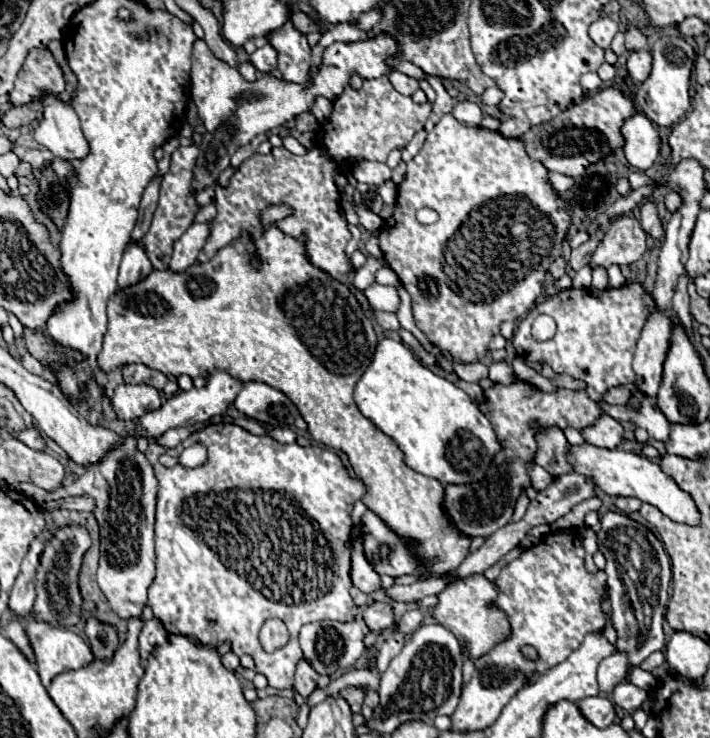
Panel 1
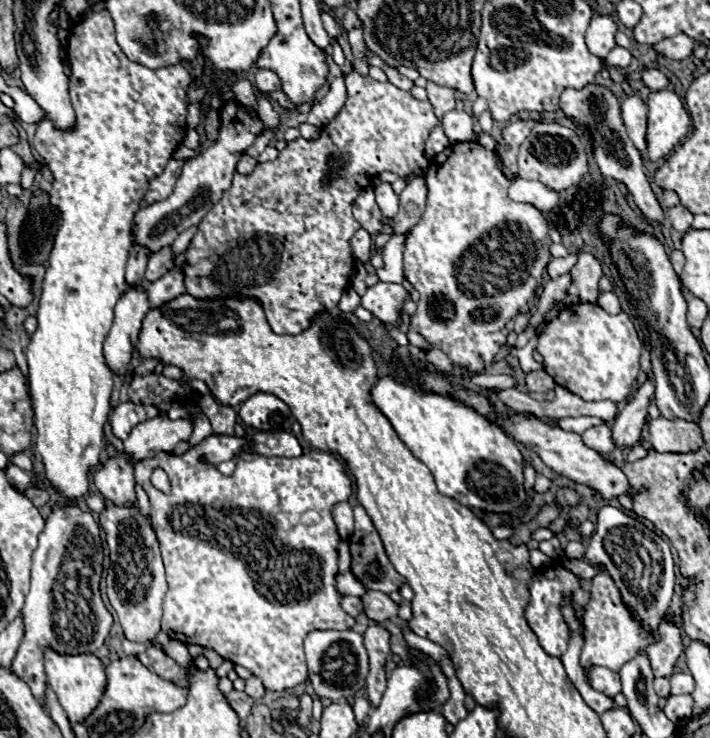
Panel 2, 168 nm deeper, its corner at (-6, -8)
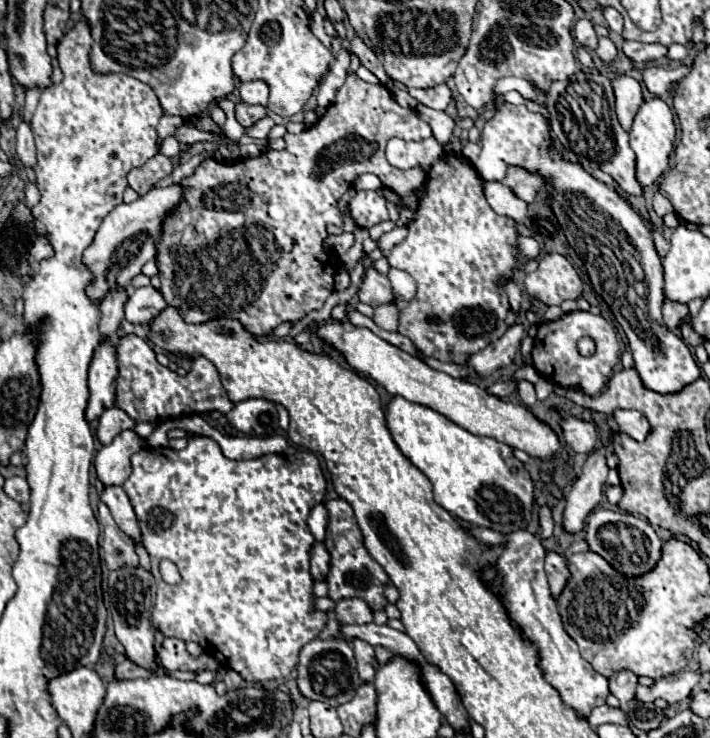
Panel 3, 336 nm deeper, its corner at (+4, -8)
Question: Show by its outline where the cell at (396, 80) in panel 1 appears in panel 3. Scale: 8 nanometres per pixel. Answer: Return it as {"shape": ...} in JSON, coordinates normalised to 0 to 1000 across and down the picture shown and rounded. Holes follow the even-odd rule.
{"shape":[[[496,50],[493,53],[493,58],[496,58],[496,69],[507,77],[507,83],[510,83],[510,88],[515,91],[515,93],[521,93],[538,112],[544,112],[544,110],[549,110],[549,104],[544,102],[544,96],[541,96],[541,91],[538,91],[538,85],[535,85],[535,80],[510,58],[510,53],[504,53],[504,50]]]}

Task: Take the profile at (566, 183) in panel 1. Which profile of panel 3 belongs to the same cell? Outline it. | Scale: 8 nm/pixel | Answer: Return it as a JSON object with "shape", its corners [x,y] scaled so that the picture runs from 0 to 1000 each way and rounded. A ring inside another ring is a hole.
{"shape":[[[687,245],[687,248],[682,248],[682,262],[685,262],[685,270],[687,270],[690,280],[701,291],[721,294],[730,302],[735,302],[741,297],[744,275],[735,272],[718,253],[713,253],[701,245]]]}

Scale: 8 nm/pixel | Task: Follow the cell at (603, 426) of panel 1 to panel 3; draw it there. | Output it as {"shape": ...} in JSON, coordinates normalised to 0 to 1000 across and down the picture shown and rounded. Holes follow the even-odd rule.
{"shape":[[[800,562],[800,565],[794,565],[789,579],[792,579],[792,587],[794,587],[797,603],[806,606],[811,614],[837,611],[839,598],[842,598],[842,584],[839,584],[837,573],[825,573],[820,568]]]}

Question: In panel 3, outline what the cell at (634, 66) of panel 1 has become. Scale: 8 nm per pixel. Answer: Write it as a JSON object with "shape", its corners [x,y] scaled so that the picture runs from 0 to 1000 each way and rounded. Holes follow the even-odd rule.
{"shape":[[[915,88],[904,96],[904,110],[910,115],[910,121],[924,129],[924,131],[932,131],[935,126],[941,126],[944,115],[949,110],[961,107],[961,93],[958,91],[949,91],[949,93],[935,93],[935,91],[924,91],[924,88]]]}

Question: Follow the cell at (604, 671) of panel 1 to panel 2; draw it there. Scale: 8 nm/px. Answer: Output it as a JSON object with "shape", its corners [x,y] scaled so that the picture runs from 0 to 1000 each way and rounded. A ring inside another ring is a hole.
{"shape":[[[828,904],[825,923],[834,934],[839,934],[856,944],[865,944],[873,939],[873,915],[854,904]]]}

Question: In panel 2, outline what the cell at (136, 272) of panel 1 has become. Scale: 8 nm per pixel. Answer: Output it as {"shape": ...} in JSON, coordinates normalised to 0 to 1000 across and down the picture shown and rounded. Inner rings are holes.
{"shape":[[[183,389],[163,413],[161,440],[146,462],[146,486],[158,497],[161,508],[175,508],[186,486],[186,476],[194,465],[200,432],[208,424],[206,397]]]}

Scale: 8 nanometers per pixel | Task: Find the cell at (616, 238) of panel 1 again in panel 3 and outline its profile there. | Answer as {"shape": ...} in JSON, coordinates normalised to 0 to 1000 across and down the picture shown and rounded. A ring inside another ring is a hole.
{"shape":[[[772,343],[758,351],[758,364],[738,378],[746,402],[769,413],[789,413],[797,405],[820,400],[820,378],[808,359],[786,343]]]}

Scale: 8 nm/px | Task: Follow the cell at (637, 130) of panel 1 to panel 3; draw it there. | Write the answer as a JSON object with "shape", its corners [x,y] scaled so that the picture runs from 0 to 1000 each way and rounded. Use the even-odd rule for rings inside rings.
{"shape":[[[868,104],[862,110],[865,115],[865,129],[868,129],[868,156],[879,178],[887,178],[893,156],[899,145],[904,142],[904,118],[896,107],[890,104]]]}

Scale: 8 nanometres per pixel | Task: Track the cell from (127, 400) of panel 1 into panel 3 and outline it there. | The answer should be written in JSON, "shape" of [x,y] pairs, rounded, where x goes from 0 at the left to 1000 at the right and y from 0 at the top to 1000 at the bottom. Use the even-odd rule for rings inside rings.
{"shape":[[[155,551],[141,562],[135,589],[144,603],[152,603],[166,587],[172,587],[175,581],[189,581],[189,576],[192,576],[192,570],[186,565],[180,565],[172,554]]]}

